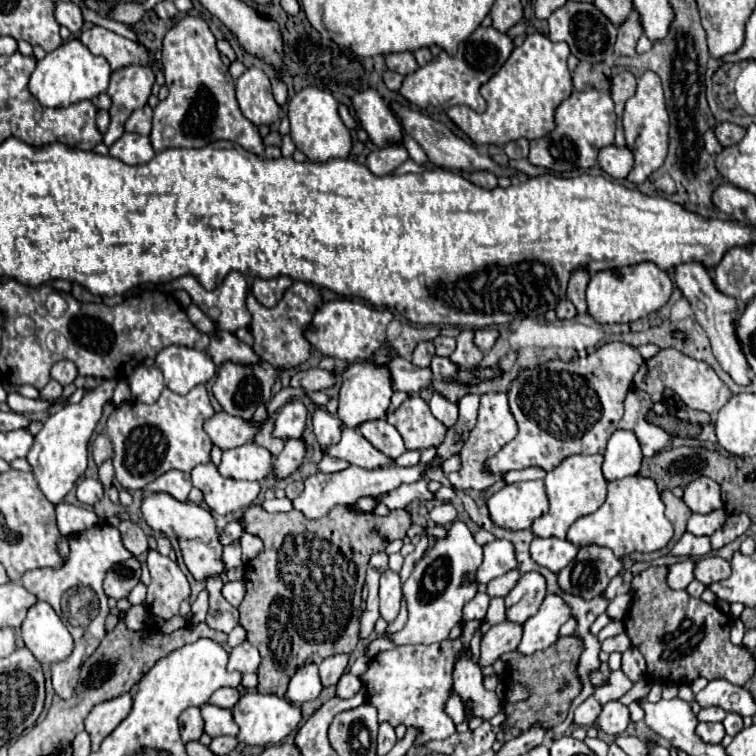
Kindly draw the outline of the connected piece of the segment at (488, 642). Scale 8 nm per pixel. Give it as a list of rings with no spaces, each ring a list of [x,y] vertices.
[[[501,622],[491,626],[481,638],[481,656],[477,660],[479,666],[493,666],[503,654],[513,652],[519,646],[523,628],[515,622]]]

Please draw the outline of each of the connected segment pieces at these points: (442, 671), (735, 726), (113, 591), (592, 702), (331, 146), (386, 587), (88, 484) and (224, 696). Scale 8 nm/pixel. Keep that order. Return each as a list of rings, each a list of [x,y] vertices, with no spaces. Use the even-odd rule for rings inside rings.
[[[455,638],[429,646],[395,646],[371,658],[359,680],[365,684],[367,702],[379,710],[379,722],[389,722],[393,728],[399,724],[413,726],[417,730],[415,746],[449,738],[455,724],[445,714],[445,702],[453,694],[453,666],[461,650],[463,642]]]
[[[733,712],[727,714],[727,718],[723,720],[723,724],[725,724],[725,732],[729,736],[735,736],[735,734],[739,734],[743,730],[743,718],[739,714],[733,714]]]
[[[129,558],[107,572],[103,588],[109,598],[121,600],[129,596],[129,592],[139,580],[141,580],[141,564],[137,562],[137,558]]]
[[[589,696],[581,706],[575,708],[575,718],[573,718],[573,722],[575,722],[577,726],[589,728],[589,726],[597,720],[599,712],[601,712],[601,704],[599,704],[593,696]]]
[[[307,86],[289,98],[291,138],[295,146],[313,162],[327,162],[331,158],[347,158],[351,152],[351,134],[339,116],[339,104],[327,90]]]
[[[387,570],[381,576],[379,598],[381,598],[381,616],[387,622],[393,622],[399,614],[399,604],[401,604],[401,578],[397,572]]]
[[[85,478],[79,486],[77,486],[77,498],[83,504],[97,504],[103,498],[103,484],[99,480],[93,478]]]
[[[219,688],[211,698],[209,704],[219,708],[233,708],[233,704],[239,700],[239,692],[235,688]]]

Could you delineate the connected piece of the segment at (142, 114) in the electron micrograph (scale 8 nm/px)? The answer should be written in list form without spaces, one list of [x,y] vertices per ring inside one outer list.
[[[145,106],[141,110],[135,110],[129,116],[129,120],[125,122],[125,132],[135,132],[135,134],[149,136],[149,132],[151,132],[151,116],[153,116],[153,110],[149,106]]]

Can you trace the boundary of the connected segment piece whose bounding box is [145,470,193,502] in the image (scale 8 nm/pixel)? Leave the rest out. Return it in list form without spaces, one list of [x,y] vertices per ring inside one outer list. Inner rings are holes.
[[[169,470],[165,474],[161,474],[159,478],[155,478],[153,482],[147,484],[147,492],[167,492],[171,494],[175,500],[185,502],[187,494],[191,490],[191,476],[179,470]]]

